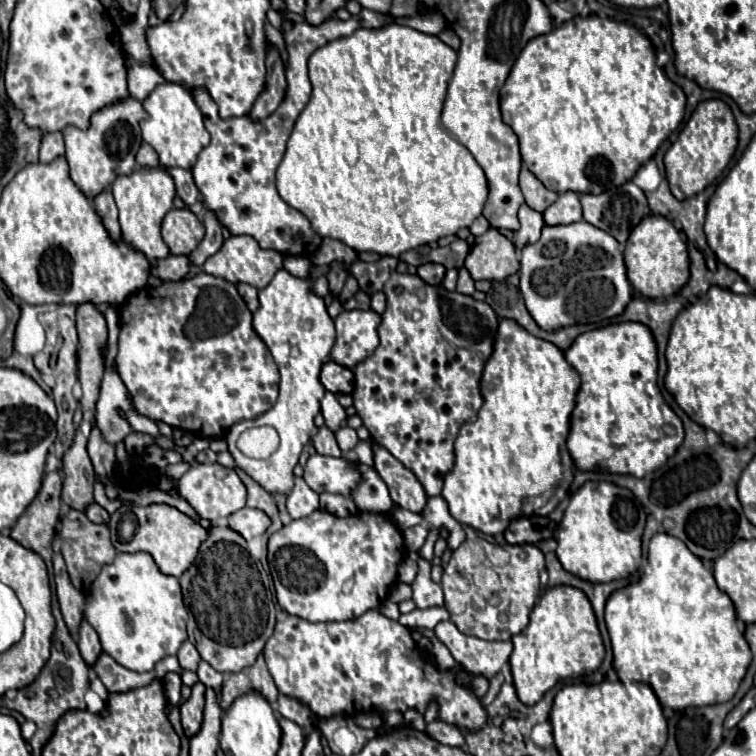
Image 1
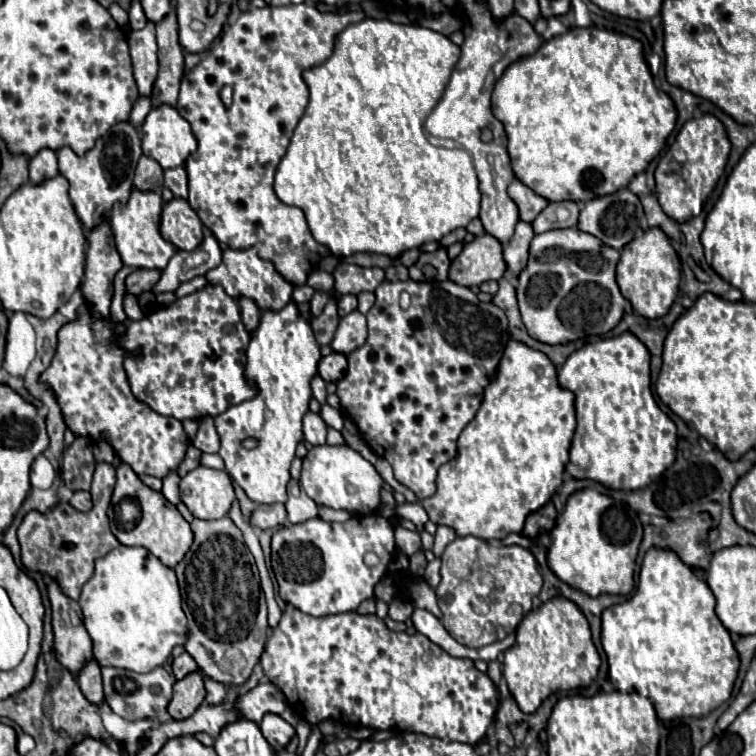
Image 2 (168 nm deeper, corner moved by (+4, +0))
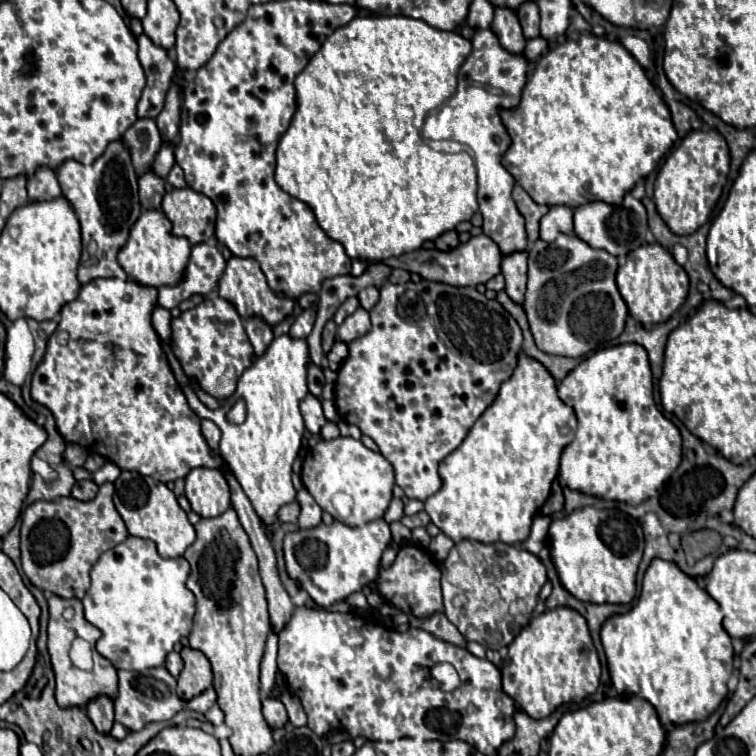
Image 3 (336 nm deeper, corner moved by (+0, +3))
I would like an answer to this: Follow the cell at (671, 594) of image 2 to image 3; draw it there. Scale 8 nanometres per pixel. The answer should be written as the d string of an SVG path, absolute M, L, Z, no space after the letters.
M653 558L637 604L625 612L609 618L601 628L601 642L605 648L609 674L619 696L643 696L653 704L663 724L685 724L705 720L727 696L727 682L733 674L735 652L731 636L723 628L723 614L719 604L699 588L695 578L687 576L675 562Z

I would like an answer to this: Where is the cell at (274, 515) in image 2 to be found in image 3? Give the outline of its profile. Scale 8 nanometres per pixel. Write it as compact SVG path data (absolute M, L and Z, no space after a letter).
M297 502L285 504L285 506L279 510L279 514L277 514L279 522L293 522L293 524L297 524L297 516L299 516L299 506L297 506Z

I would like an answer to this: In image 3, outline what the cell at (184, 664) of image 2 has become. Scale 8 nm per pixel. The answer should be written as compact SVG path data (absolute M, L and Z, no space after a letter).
M173 652L173 654L169 654L169 658L167 658L167 662L165 662L165 668L171 672L171 676L179 676L179 672L183 670L183 660L181 660L181 656L179 656L179 652Z

